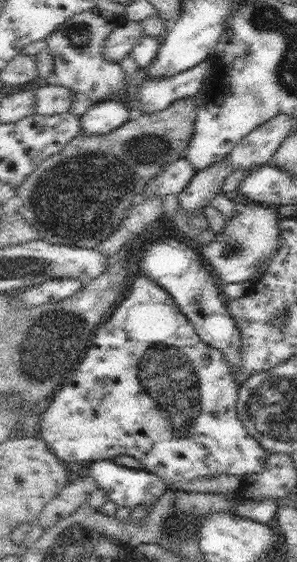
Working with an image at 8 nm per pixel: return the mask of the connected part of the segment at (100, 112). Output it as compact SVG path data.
M116 100L102 101L81 118L83 132L90 136L110 134L130 120L130 108Z

